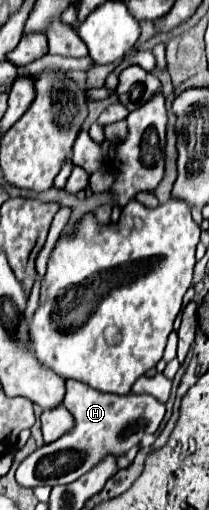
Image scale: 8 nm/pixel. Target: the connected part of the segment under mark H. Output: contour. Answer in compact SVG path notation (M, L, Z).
M65 380L65 384L67 392L63 406L75 416L75 428L59 440L37 448L21 462L17 468L17 482L21 486L35 488L41 484L69 484L89 472L105 454L127 454L135 444L141 442L145 434L155 434L165 416L165 404L149 394L115 396L107 392L95 392L95 388L87 388L87 384L79 380Z

